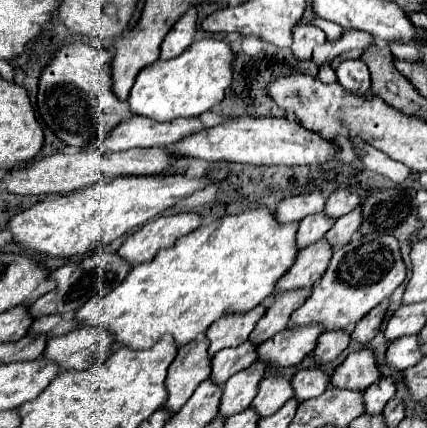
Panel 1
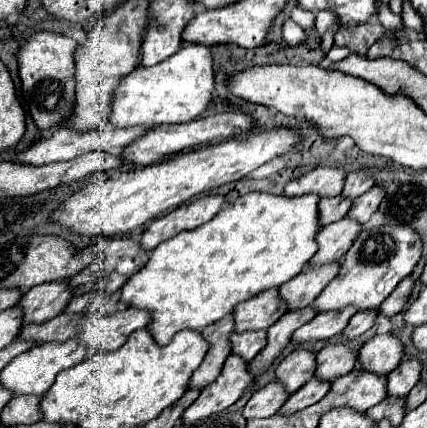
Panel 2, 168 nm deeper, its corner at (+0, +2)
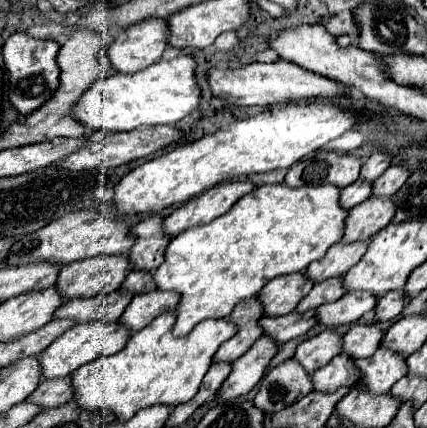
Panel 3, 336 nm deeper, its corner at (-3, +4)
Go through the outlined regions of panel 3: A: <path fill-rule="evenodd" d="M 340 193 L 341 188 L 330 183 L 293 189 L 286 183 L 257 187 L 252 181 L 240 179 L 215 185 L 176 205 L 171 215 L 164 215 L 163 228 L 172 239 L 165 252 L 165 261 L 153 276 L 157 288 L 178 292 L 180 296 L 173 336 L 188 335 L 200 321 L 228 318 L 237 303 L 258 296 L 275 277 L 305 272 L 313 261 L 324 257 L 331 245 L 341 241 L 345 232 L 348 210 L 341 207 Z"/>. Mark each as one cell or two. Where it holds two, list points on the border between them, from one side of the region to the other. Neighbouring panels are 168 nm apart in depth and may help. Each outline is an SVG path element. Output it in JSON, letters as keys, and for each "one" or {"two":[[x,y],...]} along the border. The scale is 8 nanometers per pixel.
{"A":{"two":[[255,187],[241,196],[222,214],[205,224],[190,226],[171,237]]}}

